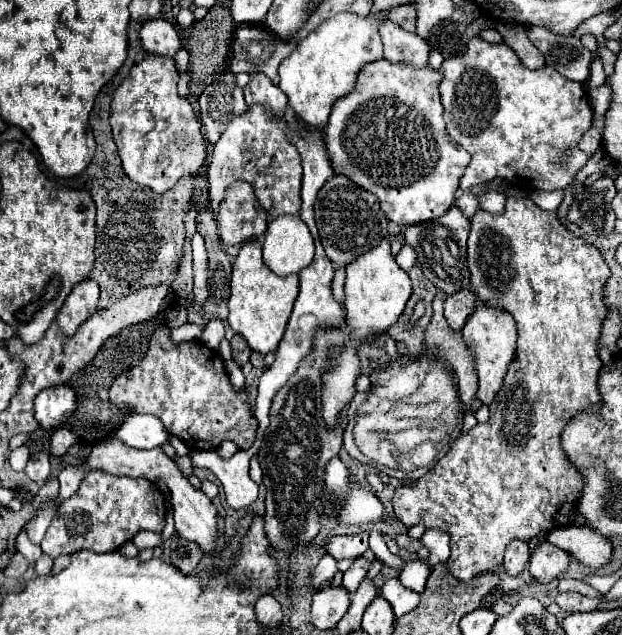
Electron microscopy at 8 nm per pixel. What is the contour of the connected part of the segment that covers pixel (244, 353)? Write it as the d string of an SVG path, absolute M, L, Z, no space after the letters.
M234 335L234 337L230 339L230 345L232 345L232 357L234 357L234 361L236 361L240 367L246 365L248 359L250 359L252 349L250 349L248 343L242 339L242 335Z

